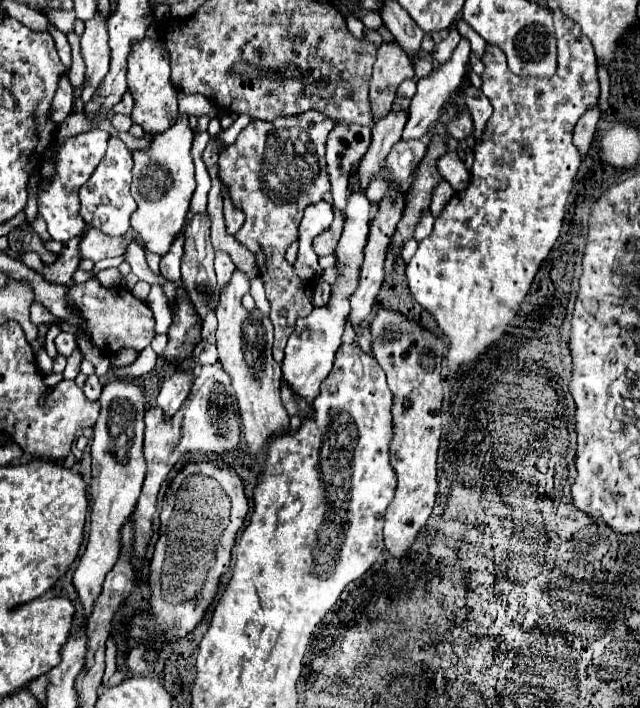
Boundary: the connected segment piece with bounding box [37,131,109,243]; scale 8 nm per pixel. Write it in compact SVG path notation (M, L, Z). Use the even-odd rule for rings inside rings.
M87 131L87 133L79 133L75 137L69 137L67 141L63 141L57 149L55 149L55 175L51 179L49 185L45 189L38 187L37 205L38 212L41 217L47 221L47 229L49 235L55 241L69 241L73 239L73 235L79 235L85 229L85 221L79 215L79 187L85 185L85 181L91 177L91 173L95 171L95 167L99 165L99 161L105 155L107 149L107 141L109 135L103 131Z

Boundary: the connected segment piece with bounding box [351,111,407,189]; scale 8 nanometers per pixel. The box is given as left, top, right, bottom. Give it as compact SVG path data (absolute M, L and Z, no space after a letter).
M389 111L385 117L375 121L371 127L371 145L357 167L357 175L351 177L351 183L361 183L367 189L369 179L375 173L381 173L383 161L389 155L393 143L401 139L401 131L407 123L407 111Z

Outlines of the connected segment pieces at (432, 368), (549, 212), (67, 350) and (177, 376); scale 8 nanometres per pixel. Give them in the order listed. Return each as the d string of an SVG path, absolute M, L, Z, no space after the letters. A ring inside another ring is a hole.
M379 309L377 315L371 319L371 355L373 359L381 365L381 369L387 375L389 389L393 393L393 405L391 405L391 415L393 415L393 439L389 443L389 457L391 465L397 475L397 489L395 497L387 507L385 513L385 549L393 557L401 557L407 553L411 543L415 541L417 533L429 519L433 507L435 507L435 497L437 497L437 451L439 451L439 439L441 439L441 401L443 401L443 391L441 391L441 361L445 355L445 343L435 337L431 331L423 329L417 321L407 319L399 311L393 309Z
M551 11L551 15L557 35L557 71L549 79L519 77L509 71L505 53L497 45L485 47L481 57L485 65L481 91L491 101L493 115L487 121L481 141L473 149L475 159L471 165L469 187L457 191L449 199L441 215L435 219L433 233L419 241L415 255L407 263L407 281L413 297L435 317L449 341L447 365L451 371L457 371L461 363L477 359L493 341L501 339L523 297L529 293L535 273L561 233L565 203L581 163L581 155L571 143L575 123L589 105L599 101L593 45L571 17L561 11Z
M61 333L61 335L57 335L55 337L55 349L57 349L57 353L59 355L65 355L65 357L69 357L71 353L73 353L73 349L75 349L75 337L73 335L69 335L69 333Z
M189 369L189 371L175 371L171 377L167 377L161 383L157 405L165 409L165 415L175 415L175 411L179 411L181 403L187 399L191 391L193 379L195 379L195 373Z

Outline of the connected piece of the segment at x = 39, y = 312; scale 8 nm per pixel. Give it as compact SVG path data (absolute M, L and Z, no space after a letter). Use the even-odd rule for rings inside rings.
M33 303L33 307L31 307L31 323L33 325L39 325L39 323L53 323L55 321L55 317L45 309L45 307L41 307L39 303Z

